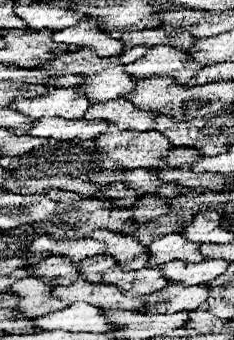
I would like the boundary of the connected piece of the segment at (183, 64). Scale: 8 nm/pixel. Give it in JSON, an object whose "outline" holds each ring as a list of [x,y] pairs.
{"outline":[[[156,45],[142,59],[126,65],[126,71],[136,79],[170,75],[182,85],[186,85],[200,69],[202,65],[196,59],[192,59],[188,51],[182,51],[170,45]]]}

